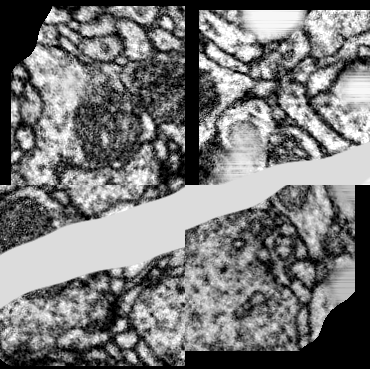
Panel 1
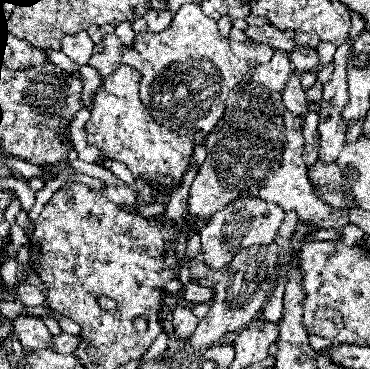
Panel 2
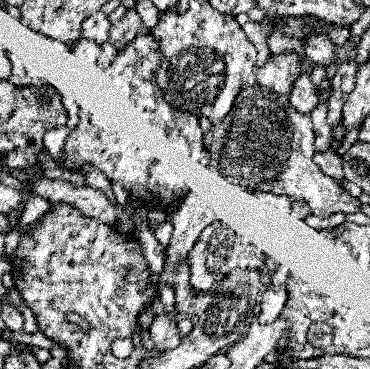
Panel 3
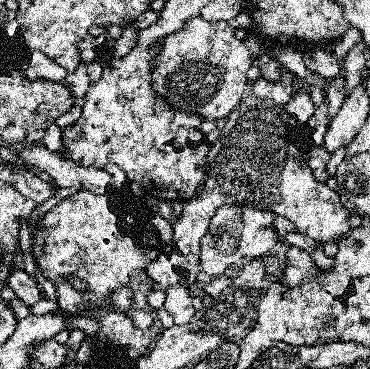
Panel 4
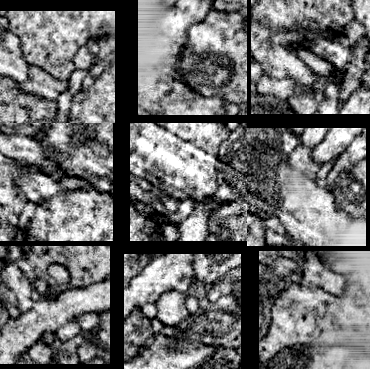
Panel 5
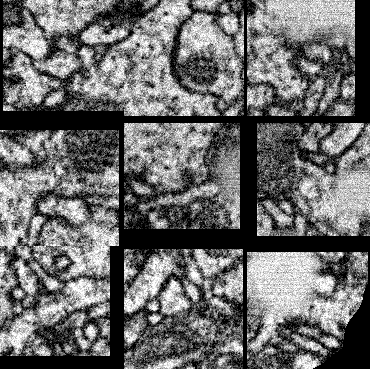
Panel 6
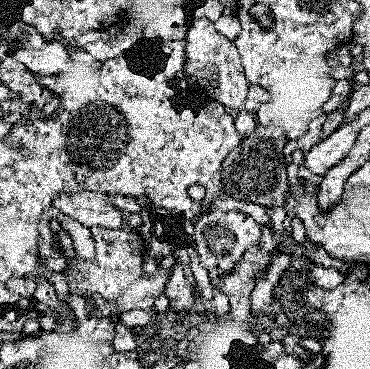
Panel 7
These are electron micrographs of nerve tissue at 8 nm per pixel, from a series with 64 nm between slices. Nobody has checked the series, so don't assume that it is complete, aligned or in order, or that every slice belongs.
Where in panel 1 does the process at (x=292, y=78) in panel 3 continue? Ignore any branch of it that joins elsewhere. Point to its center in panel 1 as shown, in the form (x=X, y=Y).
(x=139, y=47)

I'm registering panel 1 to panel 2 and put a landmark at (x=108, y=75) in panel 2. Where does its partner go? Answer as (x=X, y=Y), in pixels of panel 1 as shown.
(x=52, y=177)

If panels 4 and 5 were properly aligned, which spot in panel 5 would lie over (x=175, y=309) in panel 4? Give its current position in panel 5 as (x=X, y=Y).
(x=169, y=317)

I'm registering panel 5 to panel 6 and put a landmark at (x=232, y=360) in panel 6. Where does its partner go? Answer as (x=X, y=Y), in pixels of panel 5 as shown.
(x=230, y=366)

